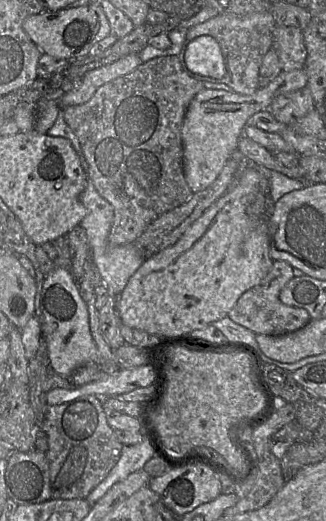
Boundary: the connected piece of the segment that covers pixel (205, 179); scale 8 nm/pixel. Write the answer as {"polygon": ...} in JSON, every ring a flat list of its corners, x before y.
{"polygon":[[304,69,282,71,266,86,259,87,251,95,242,95,224,90,200,90,189,103,182,127,183,171,185,180,193,193,209,187,218,178,225,163,232,157,243,136,247,120,259,111,269,111,272,101,280,94,307,87]]}

